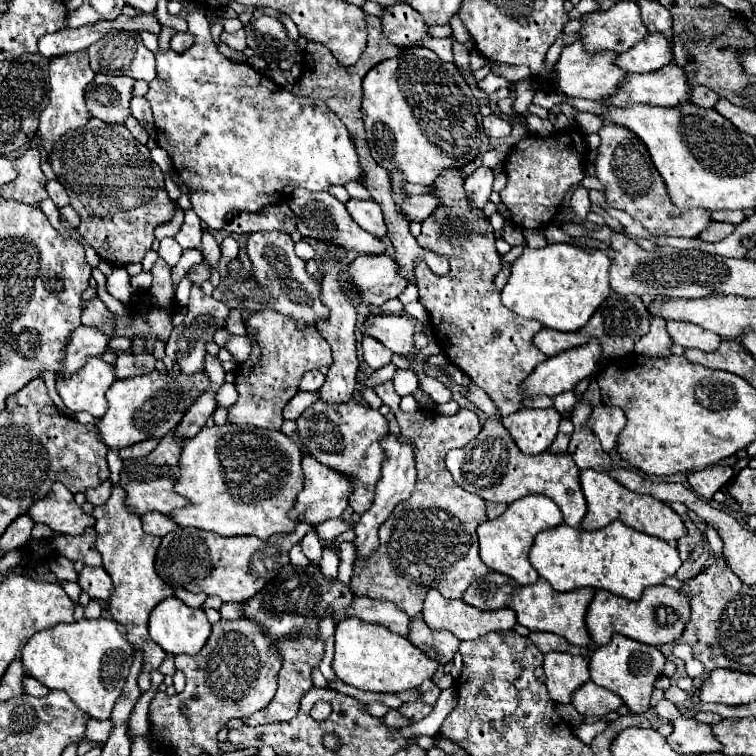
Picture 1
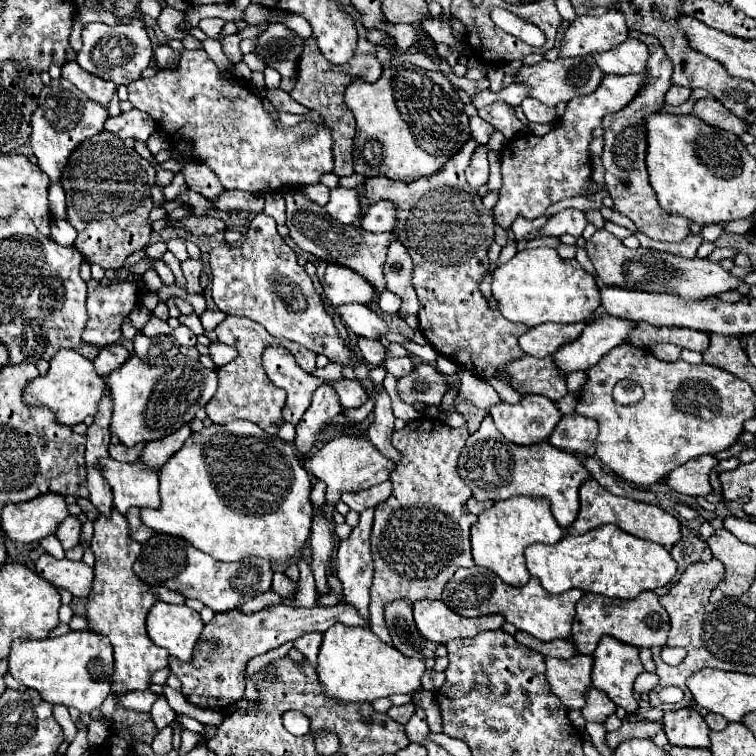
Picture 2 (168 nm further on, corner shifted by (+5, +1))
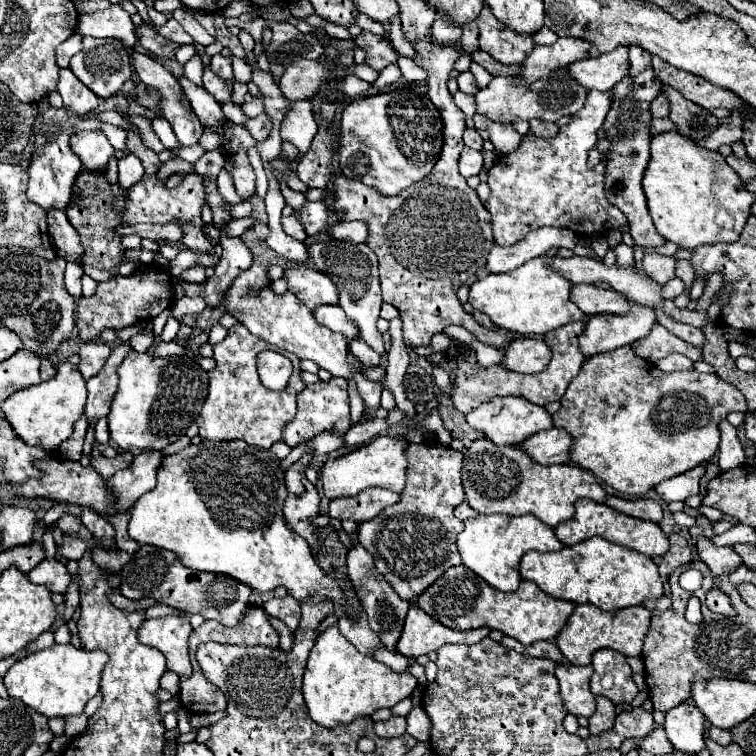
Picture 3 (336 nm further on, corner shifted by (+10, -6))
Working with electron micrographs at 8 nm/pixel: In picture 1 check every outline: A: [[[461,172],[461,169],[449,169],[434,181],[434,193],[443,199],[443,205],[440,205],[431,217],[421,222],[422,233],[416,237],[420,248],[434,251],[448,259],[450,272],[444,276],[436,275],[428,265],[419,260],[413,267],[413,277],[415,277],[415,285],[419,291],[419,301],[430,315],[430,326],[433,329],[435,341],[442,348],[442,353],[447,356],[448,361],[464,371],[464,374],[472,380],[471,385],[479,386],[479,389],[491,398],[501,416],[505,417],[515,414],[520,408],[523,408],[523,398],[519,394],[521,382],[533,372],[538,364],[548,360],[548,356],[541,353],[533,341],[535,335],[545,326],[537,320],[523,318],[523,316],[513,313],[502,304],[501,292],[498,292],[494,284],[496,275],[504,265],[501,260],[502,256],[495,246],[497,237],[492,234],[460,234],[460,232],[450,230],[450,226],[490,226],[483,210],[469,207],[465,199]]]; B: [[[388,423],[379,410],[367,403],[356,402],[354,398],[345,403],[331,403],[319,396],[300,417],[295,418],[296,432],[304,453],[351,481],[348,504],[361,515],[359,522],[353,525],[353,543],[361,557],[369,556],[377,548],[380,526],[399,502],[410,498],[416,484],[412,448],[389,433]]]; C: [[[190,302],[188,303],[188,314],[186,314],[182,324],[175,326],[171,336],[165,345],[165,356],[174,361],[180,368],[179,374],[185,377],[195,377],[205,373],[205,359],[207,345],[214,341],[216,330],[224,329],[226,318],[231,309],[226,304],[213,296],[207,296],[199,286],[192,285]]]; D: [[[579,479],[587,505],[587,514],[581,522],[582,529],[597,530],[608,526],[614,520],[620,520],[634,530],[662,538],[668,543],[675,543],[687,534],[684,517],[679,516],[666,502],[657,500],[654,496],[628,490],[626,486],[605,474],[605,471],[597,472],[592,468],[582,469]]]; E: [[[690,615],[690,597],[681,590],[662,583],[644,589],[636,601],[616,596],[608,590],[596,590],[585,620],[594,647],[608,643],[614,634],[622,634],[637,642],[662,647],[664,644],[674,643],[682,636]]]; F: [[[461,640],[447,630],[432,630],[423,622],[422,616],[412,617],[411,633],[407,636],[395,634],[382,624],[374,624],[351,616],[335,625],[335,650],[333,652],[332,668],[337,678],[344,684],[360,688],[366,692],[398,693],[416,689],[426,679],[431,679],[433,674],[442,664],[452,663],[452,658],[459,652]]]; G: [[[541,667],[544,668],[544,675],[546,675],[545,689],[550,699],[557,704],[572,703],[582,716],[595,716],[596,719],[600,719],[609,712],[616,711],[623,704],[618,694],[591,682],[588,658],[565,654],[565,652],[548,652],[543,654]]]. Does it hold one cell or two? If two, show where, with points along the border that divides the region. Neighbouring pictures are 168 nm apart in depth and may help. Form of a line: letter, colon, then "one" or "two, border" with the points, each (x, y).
A: one
B: two, border (389, 433), (379, 442), (385, 451), (385, 458), (375, 483), (373, 501), (361, 515)
C: one
D: one
E: one
F: two, border (408, 637), (409, 641), (417, 645), (440, 664)
G: two, border (590, 681), (582, 683), (571, 694), (571, 702)

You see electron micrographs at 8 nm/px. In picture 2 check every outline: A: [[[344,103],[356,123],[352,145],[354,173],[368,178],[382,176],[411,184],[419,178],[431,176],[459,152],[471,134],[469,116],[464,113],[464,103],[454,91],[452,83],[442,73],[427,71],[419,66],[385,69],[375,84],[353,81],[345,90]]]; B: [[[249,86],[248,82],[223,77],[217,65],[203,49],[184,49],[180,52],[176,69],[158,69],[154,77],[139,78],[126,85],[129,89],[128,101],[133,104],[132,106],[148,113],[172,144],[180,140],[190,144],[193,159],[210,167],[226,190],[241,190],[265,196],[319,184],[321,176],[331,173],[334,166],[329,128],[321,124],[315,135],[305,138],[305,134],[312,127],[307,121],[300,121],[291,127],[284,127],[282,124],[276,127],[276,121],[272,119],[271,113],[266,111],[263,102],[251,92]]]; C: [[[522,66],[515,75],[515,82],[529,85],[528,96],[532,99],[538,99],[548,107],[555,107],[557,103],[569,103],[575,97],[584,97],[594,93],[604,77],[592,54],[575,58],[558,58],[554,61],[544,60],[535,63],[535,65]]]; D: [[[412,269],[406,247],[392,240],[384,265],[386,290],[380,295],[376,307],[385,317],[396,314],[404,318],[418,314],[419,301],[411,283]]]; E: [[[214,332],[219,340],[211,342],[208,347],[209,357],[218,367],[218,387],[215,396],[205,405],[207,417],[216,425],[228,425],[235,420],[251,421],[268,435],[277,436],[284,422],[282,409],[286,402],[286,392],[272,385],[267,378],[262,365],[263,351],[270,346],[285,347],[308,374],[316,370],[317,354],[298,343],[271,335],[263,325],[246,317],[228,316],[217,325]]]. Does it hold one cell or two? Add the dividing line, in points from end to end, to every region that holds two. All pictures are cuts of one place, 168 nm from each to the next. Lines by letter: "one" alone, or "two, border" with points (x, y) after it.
A: one
B: one
C: one
D: two, border (386, 290), (390, 290), (399, 299), (396, 313)
E: two, border (218, 342), (229, 344), (236, 351), (236, 355), (229, 362), (218, 367)

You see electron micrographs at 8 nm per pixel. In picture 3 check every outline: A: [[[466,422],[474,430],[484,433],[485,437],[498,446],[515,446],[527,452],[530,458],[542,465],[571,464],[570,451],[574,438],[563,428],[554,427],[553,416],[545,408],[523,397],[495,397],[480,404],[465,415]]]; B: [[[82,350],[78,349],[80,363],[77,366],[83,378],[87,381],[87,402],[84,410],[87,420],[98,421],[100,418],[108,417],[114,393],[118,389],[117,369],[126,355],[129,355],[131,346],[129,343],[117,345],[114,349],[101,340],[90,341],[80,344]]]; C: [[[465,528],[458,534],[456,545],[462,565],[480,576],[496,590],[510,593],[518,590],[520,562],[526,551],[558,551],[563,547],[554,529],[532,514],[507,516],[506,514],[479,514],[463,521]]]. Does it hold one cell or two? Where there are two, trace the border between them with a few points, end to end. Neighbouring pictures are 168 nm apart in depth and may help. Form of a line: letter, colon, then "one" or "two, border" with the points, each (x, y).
A: two, border (553, 427), (530, 435), (519, 446)
B: two, border (112, 349), (99, 372), (86, 380)
C: one

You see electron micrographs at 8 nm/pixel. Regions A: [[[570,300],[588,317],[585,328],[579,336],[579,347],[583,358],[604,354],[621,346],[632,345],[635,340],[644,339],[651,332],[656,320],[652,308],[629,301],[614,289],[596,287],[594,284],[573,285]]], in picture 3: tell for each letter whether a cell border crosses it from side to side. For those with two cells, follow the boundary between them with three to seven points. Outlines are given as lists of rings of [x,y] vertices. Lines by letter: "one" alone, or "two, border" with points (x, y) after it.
A: two, border (631, 301), (629, 310), (622, 315), (597, 313), (589, 317)

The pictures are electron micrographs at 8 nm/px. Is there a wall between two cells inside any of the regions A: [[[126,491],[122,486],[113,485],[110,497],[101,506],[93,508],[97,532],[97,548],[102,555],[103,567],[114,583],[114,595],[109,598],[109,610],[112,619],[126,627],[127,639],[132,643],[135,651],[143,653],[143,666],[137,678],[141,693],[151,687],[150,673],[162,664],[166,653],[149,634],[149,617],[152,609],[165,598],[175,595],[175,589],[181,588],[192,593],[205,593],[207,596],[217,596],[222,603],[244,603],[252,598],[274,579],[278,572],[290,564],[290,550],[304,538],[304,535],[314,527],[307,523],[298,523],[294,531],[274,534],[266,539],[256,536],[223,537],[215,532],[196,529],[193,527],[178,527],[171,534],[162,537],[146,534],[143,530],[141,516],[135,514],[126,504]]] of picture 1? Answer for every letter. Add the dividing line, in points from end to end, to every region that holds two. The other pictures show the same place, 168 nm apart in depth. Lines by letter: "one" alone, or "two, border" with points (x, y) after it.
A: two, border (161, 539), (155, 554), (155, 571), (175, 588)

